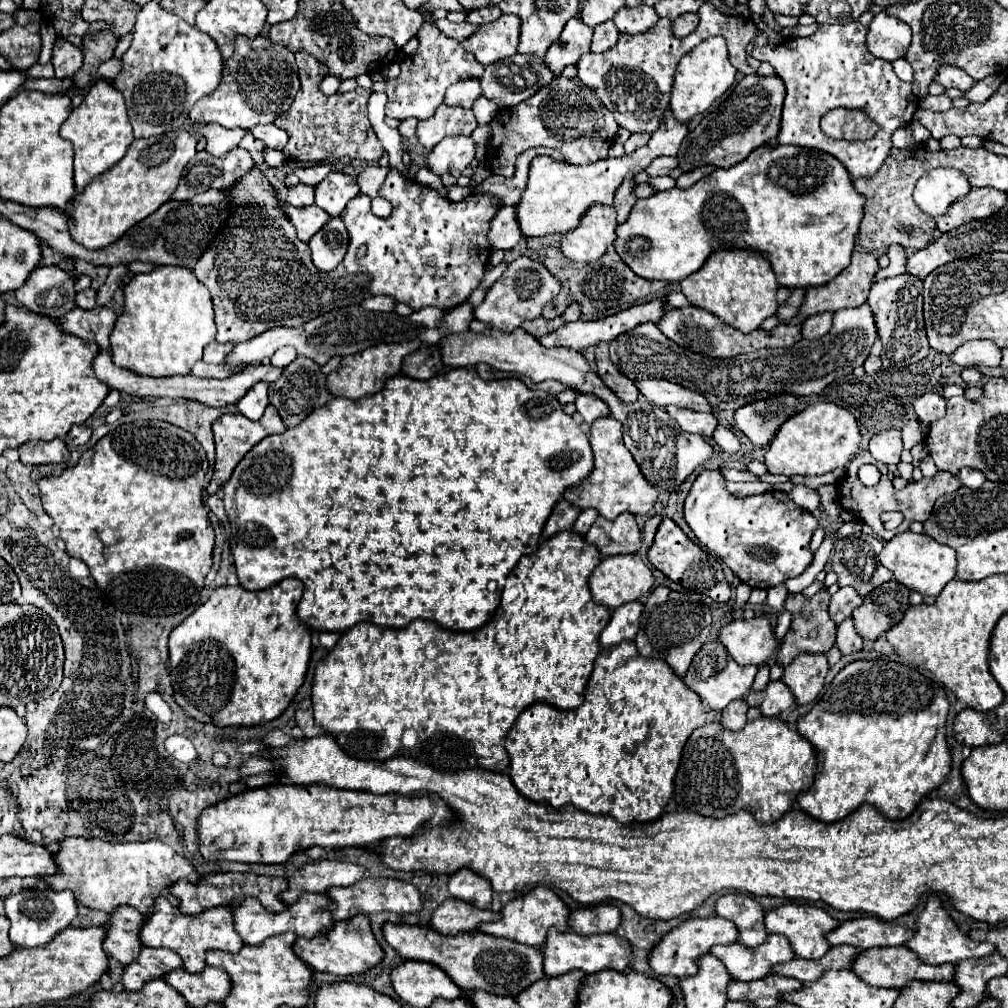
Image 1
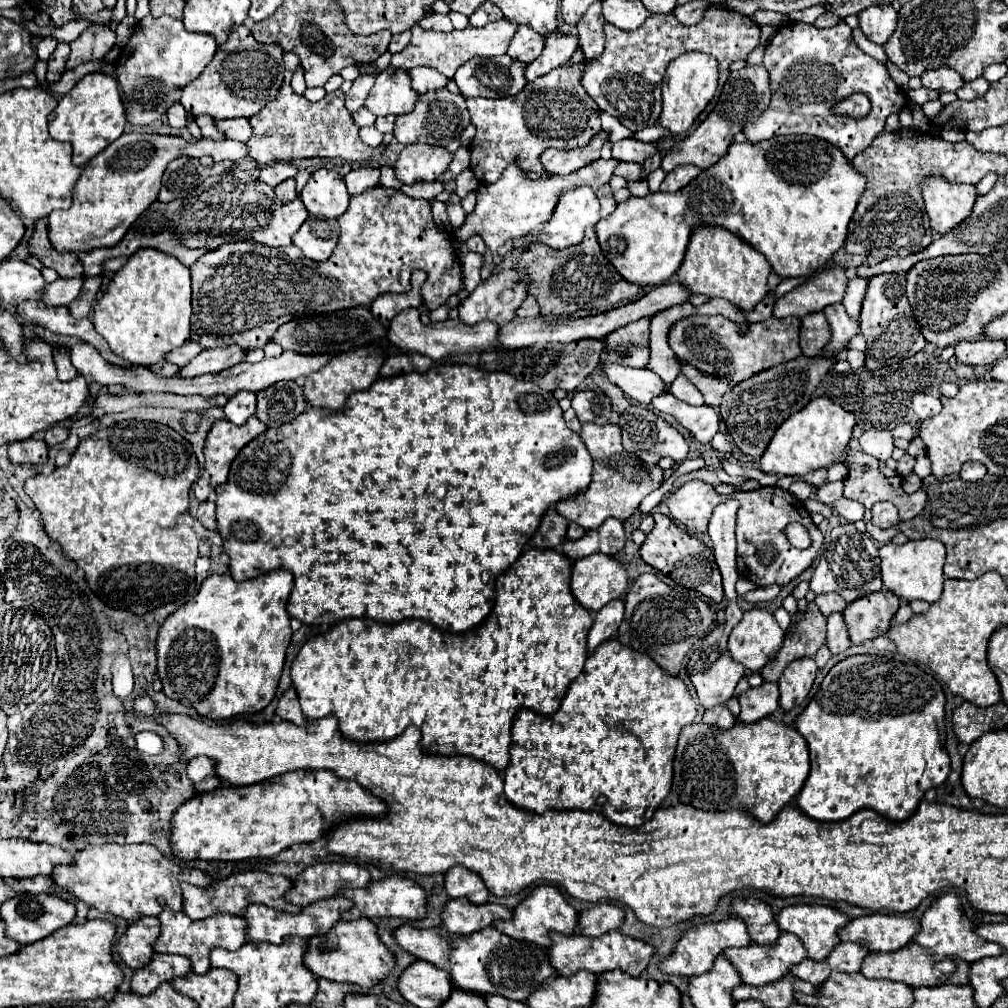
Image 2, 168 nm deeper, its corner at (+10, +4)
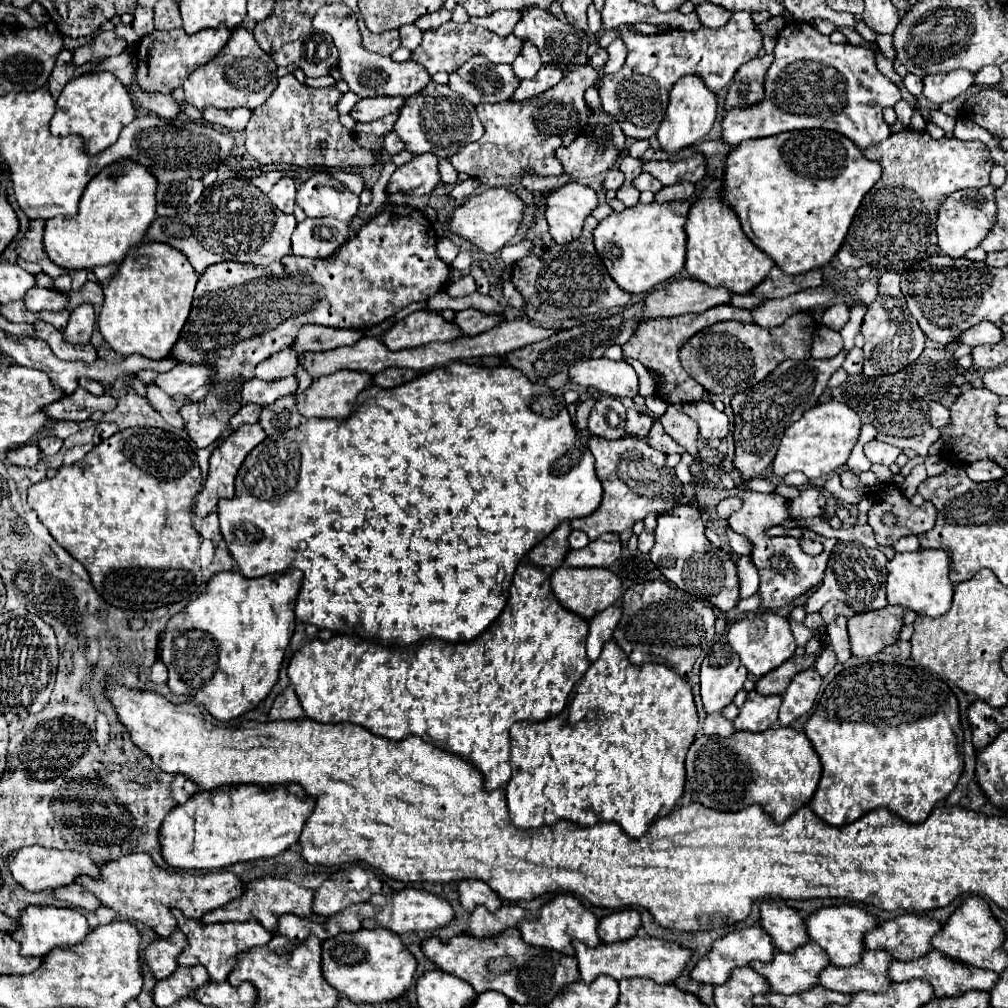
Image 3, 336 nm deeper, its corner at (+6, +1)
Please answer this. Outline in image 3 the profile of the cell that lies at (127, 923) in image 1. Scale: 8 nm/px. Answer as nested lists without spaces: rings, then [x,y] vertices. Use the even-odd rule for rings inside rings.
[[[175,930],[169,938],[155,938],[145,948],[145,964],[153,970],[155,978],[167,978],[177,968],[177,956],[185,948],[185,934]]]

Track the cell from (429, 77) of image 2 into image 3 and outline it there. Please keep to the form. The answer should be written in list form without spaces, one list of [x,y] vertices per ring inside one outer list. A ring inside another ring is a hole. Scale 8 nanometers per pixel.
[[[345,4],[323,6],[313,18],[313,26],[319,32],[331,34],[335,46],[339,48],[339,70],[343,74],[343,80],[349,84],[349,90],[353,90],[355,94],[359,94],[363,98],[373,98],[373,96],[403,96],[403,98],[409,98],[409,96],[417,94],[419,90],[423,90],[431,80],[425,66],[419,66],[413,60],[393,62],[389,56],[379,56],[379,54],[373,54],[373,52],[367,52],[361,46],[357,18]]]

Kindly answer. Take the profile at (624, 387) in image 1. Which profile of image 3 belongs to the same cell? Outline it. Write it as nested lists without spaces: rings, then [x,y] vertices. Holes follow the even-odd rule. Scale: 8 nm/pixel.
[[[629,408],[627,410],[627,432],[631,436],[639,436],[639,438],[645,438],[645,434],[649,432],[653,424],[653,418],[647,416],[647,414],[641,414],[639,410],[635,408]]]

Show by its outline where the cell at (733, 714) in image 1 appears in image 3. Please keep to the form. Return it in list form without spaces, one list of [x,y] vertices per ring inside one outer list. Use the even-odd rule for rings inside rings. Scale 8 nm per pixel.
[[[715,712],[715,714],[707,714],[705,722],[703,722],[703,732],[705,734],[719,734],[719,736],[731,736],[735,732],[733,728],[733,722],[727,720],[721,712]]]

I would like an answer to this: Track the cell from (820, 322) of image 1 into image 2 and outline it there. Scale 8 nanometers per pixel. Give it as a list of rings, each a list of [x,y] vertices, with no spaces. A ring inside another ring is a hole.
[[[823,313],[805,315],[801,319],[801,351],[807,357],[815,357],[831,341],[831,327]]]

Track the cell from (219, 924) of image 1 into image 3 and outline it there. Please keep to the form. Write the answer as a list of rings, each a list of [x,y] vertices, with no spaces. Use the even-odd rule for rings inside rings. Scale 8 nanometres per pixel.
[[[185,916],[179,918],[179,930],[187,938],[185,950],[181,950],[177,962],[179,966],[197,966],[203,964],[209,972],[211,982],[225,982],[229,972],[235,966],[235,954],[255,948],[255,946],[265,946],[273,934],[265,930],[257,920],[249,922],[221,922],[221,924],[203,924],[199,920],[189,920]]]

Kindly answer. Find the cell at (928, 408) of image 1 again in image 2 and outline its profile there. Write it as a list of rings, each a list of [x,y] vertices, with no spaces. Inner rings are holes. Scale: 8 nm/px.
[[[919,393],[913,397],[913,411],[917,413],[919,419],[929,419],[929,417],[941,413],[941,401],[937,397]]]

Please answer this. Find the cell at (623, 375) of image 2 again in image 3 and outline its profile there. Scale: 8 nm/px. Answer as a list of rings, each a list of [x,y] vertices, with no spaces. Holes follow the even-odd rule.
[[[607,358],[583,360],[571,366],[571,382],[581,386],[591,386],[599,392],[617,398],[635,398],[639,396],[639,376],[631,364],[625,360],[613,362]]]

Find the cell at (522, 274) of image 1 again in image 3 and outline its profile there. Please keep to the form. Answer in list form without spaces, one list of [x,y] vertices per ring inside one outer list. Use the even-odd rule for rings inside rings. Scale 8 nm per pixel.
[[[463,310],[463,312],[457,312],[453,322],[461,328],[461,332],[465,336],[475,336],[475,334],[491,330],[493,326],[497,326],[503,320],[505,320],[503,314],[485,314],[479,310]]]

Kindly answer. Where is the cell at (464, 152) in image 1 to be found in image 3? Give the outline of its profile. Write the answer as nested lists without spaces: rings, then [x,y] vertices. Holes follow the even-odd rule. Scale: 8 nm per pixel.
[[[415,154],[413,160],[399,166],[389,184],[387,192],[403,192],[403,194],[429,194],[439,184],[439,168],[437,168],[437,156],[435,154]]]

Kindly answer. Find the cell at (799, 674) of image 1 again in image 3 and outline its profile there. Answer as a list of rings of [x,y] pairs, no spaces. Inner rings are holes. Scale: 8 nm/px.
[[[815,668],[803,670],[793,676],[791,684],[783,694],[783,704],[779,710],[781,726],[789,726],[795,718],[807,714],[815,702],[815,696],[821,686],[821,676]]]

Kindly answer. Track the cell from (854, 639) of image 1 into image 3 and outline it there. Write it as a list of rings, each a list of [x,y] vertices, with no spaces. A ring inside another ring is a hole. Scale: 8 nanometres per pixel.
[[[837,616],[827,626],[827,638],[829,638],[829,646],[835,650],[839,662],[845,662],[845,660],[851,658],[851,644],[849,644],[847,618],[845,616]]]

